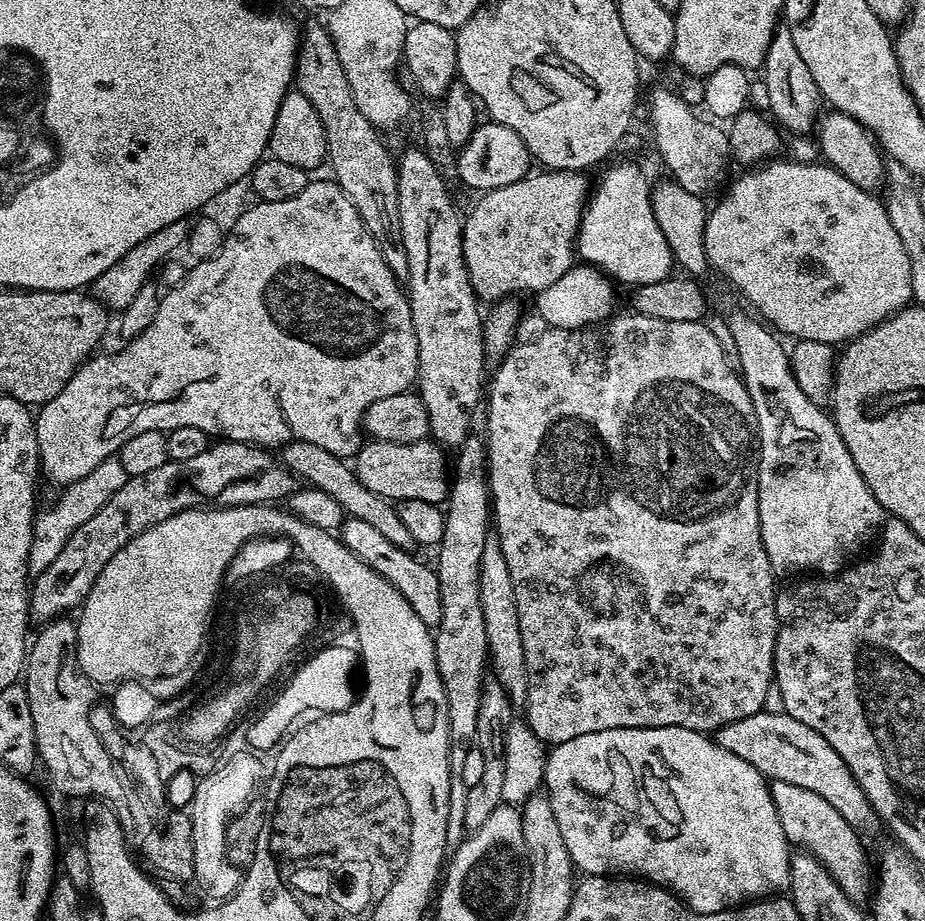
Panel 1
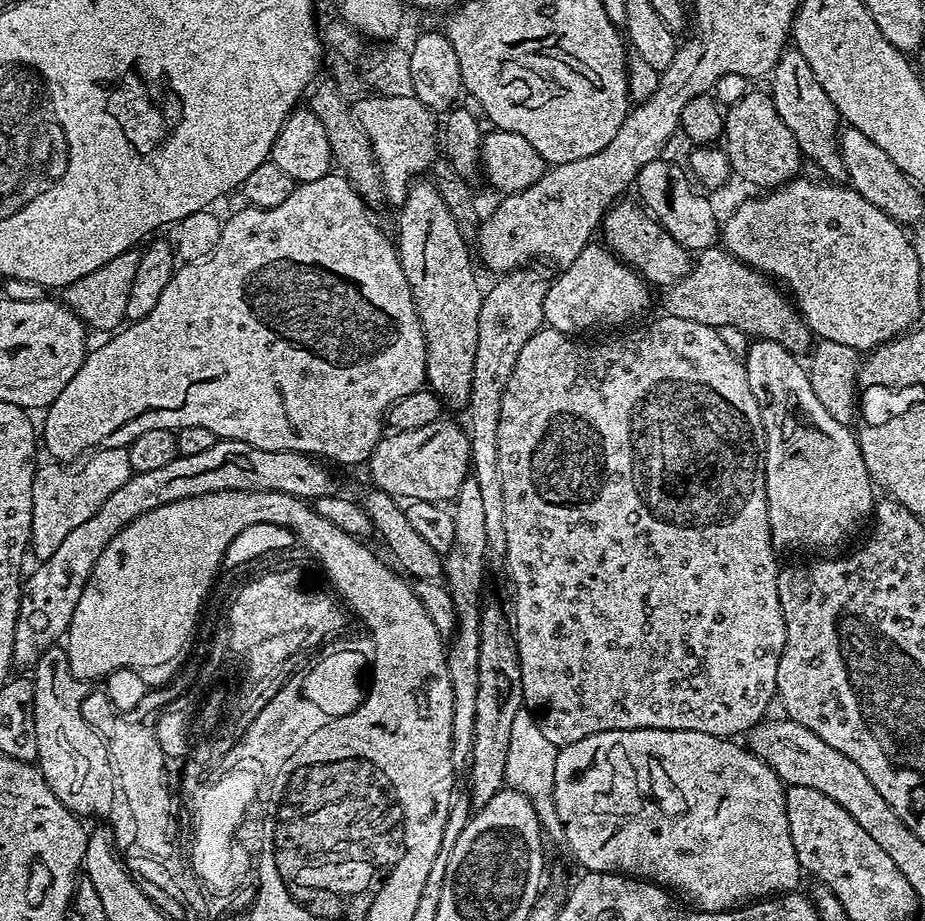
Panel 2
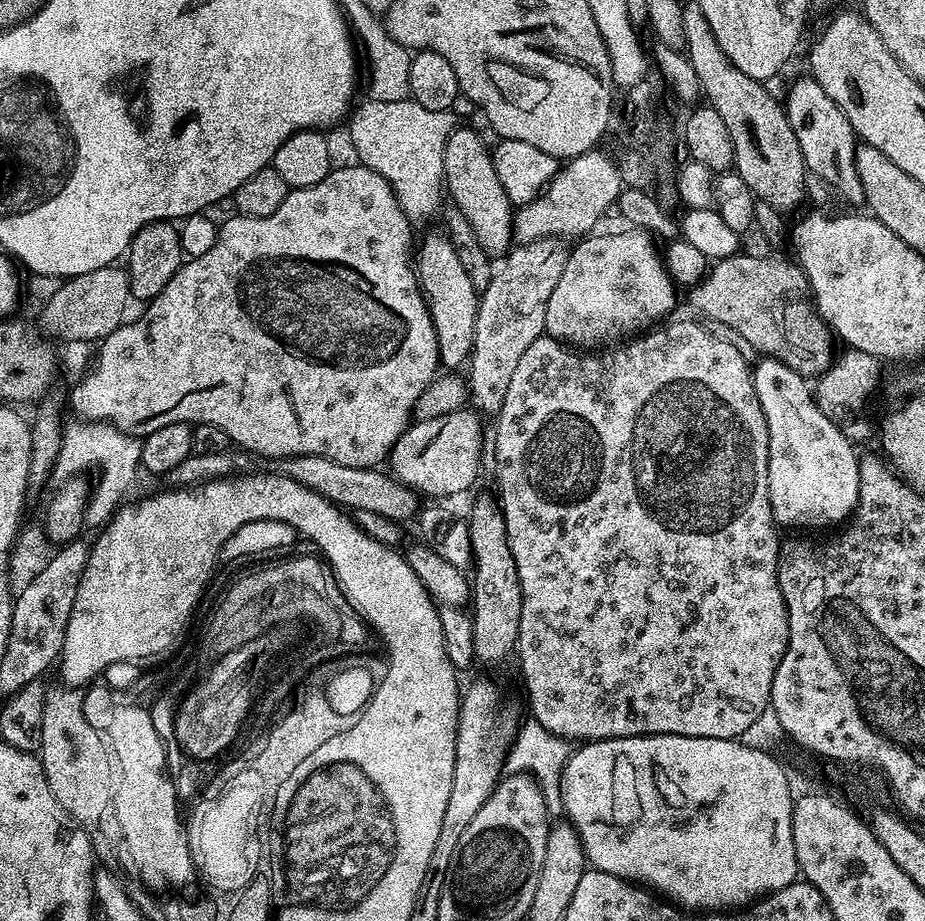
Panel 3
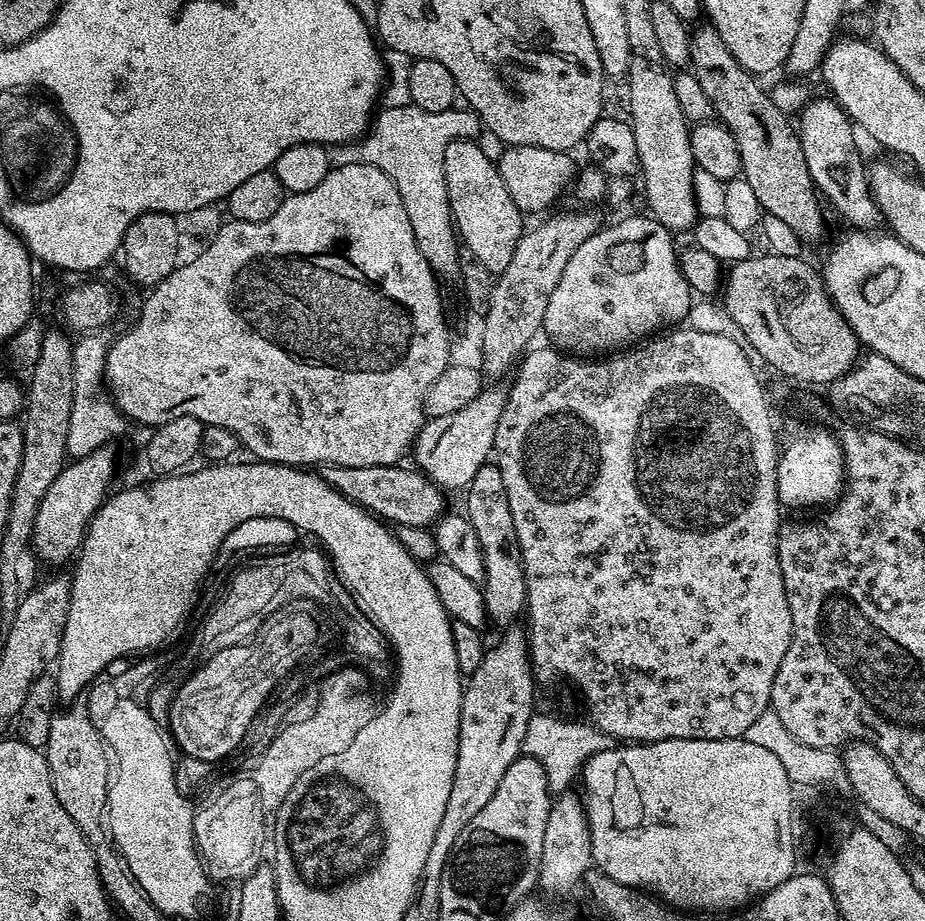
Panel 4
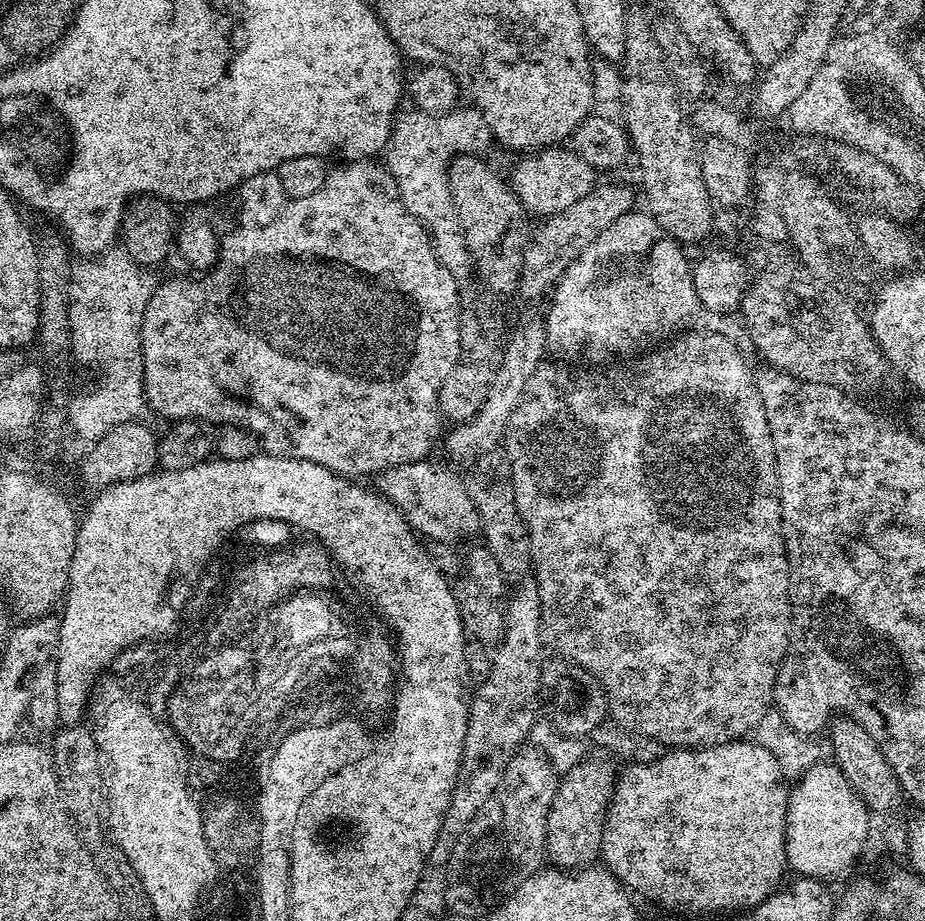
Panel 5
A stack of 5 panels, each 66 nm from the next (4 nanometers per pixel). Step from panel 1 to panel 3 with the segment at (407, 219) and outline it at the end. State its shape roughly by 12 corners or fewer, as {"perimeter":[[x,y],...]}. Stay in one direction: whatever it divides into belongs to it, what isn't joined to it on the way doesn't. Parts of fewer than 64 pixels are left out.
{"perimeter":[[443,231],[419,237],[416,280],[441,365],[472,354],[474,282]]}

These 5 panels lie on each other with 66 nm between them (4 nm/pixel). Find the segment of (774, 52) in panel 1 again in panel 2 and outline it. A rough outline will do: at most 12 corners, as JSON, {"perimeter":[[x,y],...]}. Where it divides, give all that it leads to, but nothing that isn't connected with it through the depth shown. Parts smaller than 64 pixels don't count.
{"perimeter":[[806,58],[770,73],[776,112],[829,181],[845,175],[839,112]]}

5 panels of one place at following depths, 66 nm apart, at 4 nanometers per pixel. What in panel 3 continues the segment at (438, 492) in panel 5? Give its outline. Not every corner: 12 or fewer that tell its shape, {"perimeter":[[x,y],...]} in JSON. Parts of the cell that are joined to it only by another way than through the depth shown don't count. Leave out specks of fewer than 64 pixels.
{"perimeter":[[318,454],[279,461],[282,476],[346,510],[407,522],[417,493],[379,467]]}

